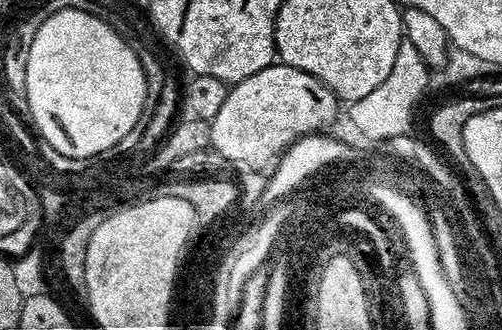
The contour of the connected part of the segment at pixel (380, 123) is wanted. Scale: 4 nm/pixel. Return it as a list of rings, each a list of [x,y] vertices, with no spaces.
[[[403,40],[401,47],[397,47],[397,59],[393,63],[393,71],[385,75],[385,83],[377,87],[377,91],[369,91],[365,99],[350,102],[349,116],[357,123],[358,130],[367,135],[374,143],[385,142],[392,137],[410,134],[411,112],[415,104],[423,97],[427,89],[427,74],[429,68],[422,56],[417,53],[417,48]]]

